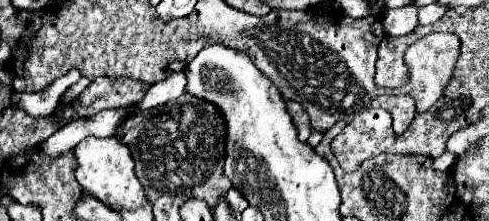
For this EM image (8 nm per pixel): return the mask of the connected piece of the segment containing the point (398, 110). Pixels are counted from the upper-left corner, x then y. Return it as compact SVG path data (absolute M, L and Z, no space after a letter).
M380 95L370 105L384 107L386 111L390 111L394 119L394 131L398 135L400 131L406 131L408 123L412 123L414 113L416 113L416 103L410 95Z

